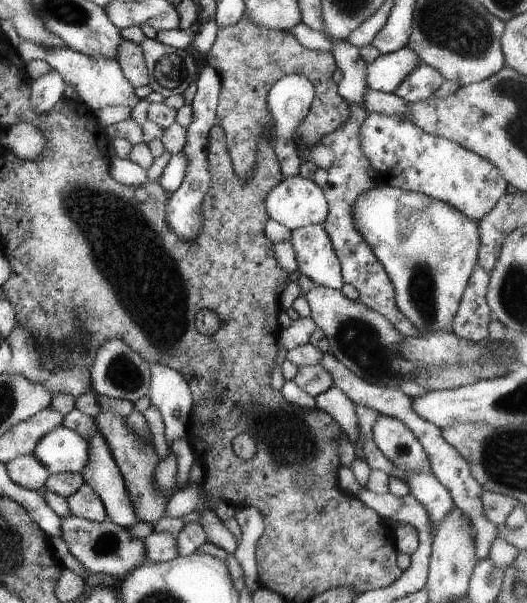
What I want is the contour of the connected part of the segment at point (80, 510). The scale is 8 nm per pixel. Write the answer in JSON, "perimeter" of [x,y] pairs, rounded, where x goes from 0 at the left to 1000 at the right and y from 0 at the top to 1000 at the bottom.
{"perimeter":[[[156,803],[137,821],[125,826],[135,854],[173,866],[201,862],[201,846],[190,824],[171,811],[171,804]]]}

